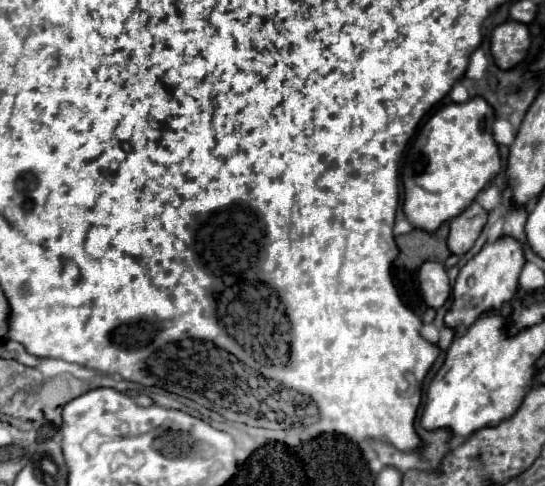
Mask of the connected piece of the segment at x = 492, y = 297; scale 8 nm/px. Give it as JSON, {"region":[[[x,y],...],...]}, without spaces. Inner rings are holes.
{"region":[[[501,236],[495,242],[487,242],[479,254],[475,254],[459,272],[453,286],[453,306],[445,314],[445,324],[451,328],[469,326],[487,310],[501,308],[503,302],[511,302],[519,290],[519,274],[525,266],[523,244],[513,236]]]}

